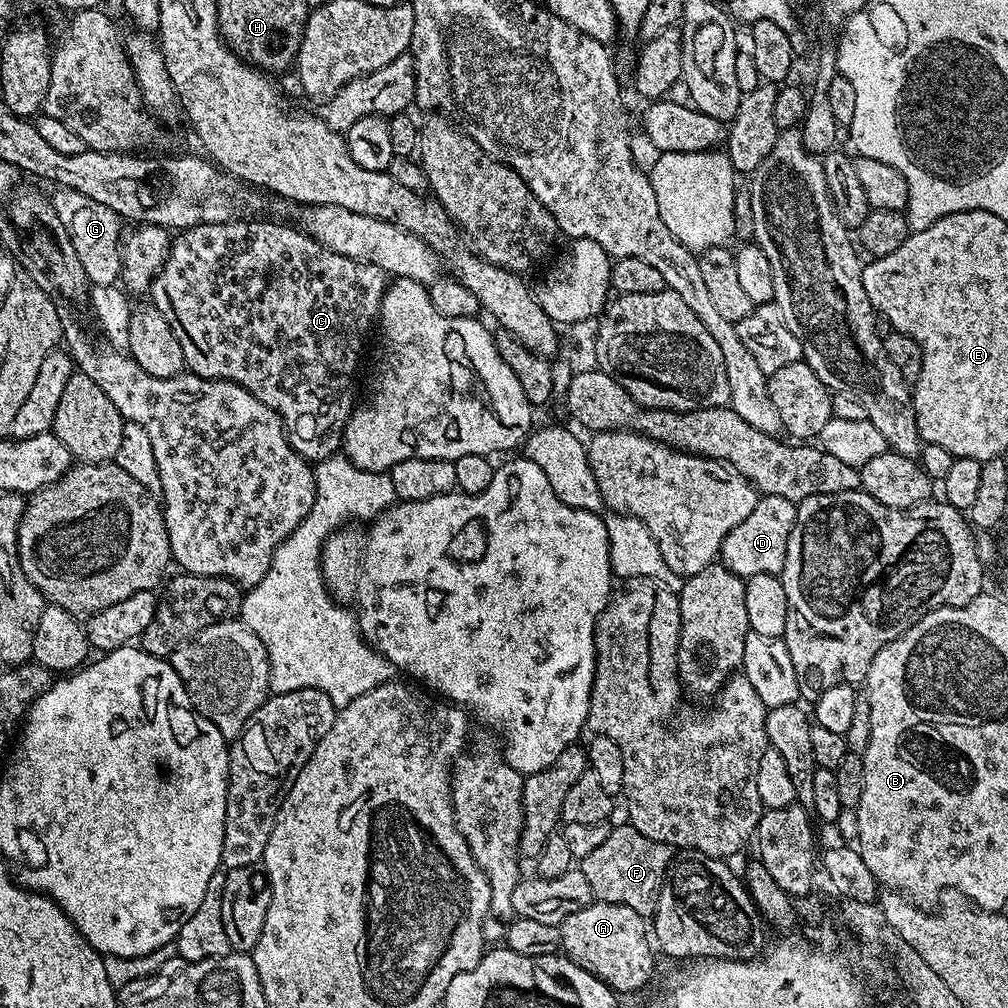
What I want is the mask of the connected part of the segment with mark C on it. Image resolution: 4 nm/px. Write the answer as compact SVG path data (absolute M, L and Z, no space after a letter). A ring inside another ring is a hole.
M260 219L231 220L225 224L196 224L192 228L183 229L177 235L180 237L171 241L164 265L152 279L150 300L158 310L162 310L162 314L166 314L166 322L170 322L175 336L178 337L178 343L182 346L185 365L195 376L207 380L233 380L235 384L254 394L254 398L266 402L266 406L273 408L284 419L292 449L309 462L319 462L341 451L344 427L358 400L356 367L360 364L360 347L364 344L364 335L371 328L373 331L377 323L386 287L386 274L378 266L370 266L354 258L334 254L334 250L323 248L299 227L291 228L288 224L275 224L272 220Z

